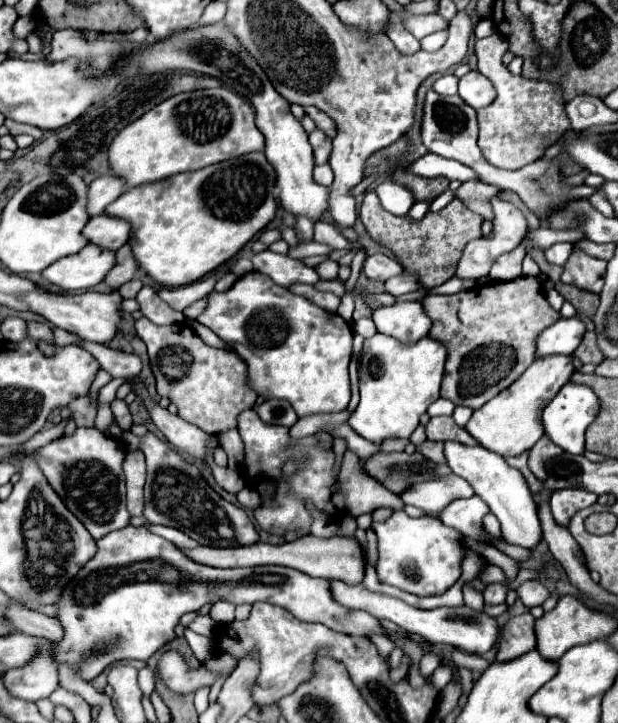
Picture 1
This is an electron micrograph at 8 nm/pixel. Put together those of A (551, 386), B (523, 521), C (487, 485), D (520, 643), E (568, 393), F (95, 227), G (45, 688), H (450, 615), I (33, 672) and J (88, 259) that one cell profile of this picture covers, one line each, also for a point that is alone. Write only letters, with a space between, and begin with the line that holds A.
A
B C
D
E
F
G I
H
J

